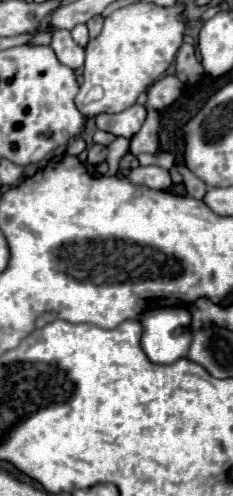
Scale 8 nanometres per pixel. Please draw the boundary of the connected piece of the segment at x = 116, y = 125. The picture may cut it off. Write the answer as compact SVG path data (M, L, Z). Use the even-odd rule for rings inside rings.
M135 104L119 114L99 114L95 118L97 128L107 130L115 136L125 136L131 138L133 134L137 134L146 118L146 107Z

